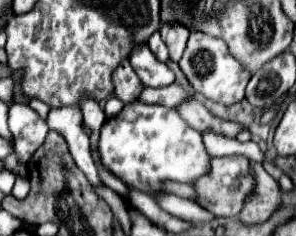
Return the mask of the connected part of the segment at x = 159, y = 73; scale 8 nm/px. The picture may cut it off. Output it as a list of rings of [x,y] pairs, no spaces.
[[[146,45],[132,49],[130,63],[146,87],[154,87],[154,89],[166,87],[166,85],[172,85],[176,79],[172,69],[166,63],[158,61]]]

